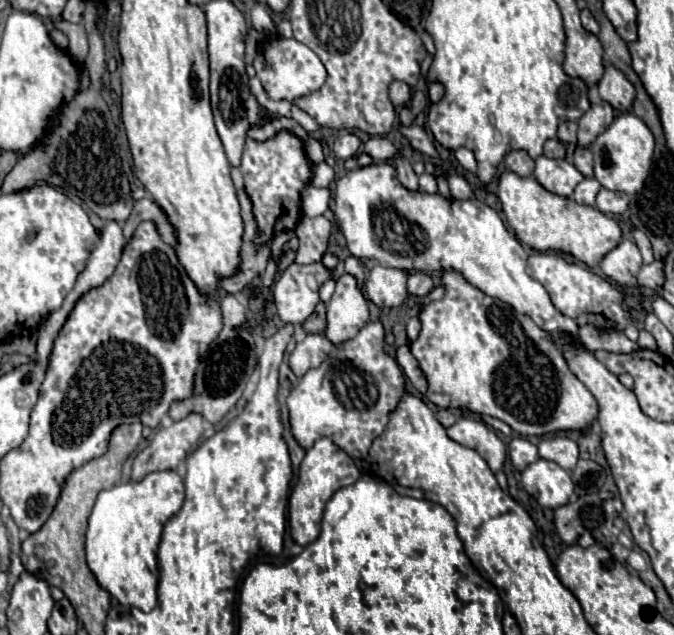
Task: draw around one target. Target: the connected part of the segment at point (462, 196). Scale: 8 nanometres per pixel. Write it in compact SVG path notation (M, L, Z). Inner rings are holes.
M449 171L447 181L451 195L456 200L468 200L474 196L474 190L470 188L470 184L464 178L456 176L456 173Z

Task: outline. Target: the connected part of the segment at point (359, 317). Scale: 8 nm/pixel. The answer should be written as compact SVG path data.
M342 274L336 280L336 290L328 302L328 328L330 342L340 344L354 338L358 330L368 322L368 302L360 292L352 274Z

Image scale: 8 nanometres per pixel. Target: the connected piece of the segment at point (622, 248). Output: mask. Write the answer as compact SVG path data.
M620 240L600 262L602 272L620 286L638 286L636 274L642 266L642 256L632 240Z

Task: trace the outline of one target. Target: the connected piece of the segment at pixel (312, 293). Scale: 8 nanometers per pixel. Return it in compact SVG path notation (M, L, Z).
M320 262L310 266L290 264L272 286L280 320L284 324L302 326L320 302L318 288L328 278L332 278L332 270L324 268Z

